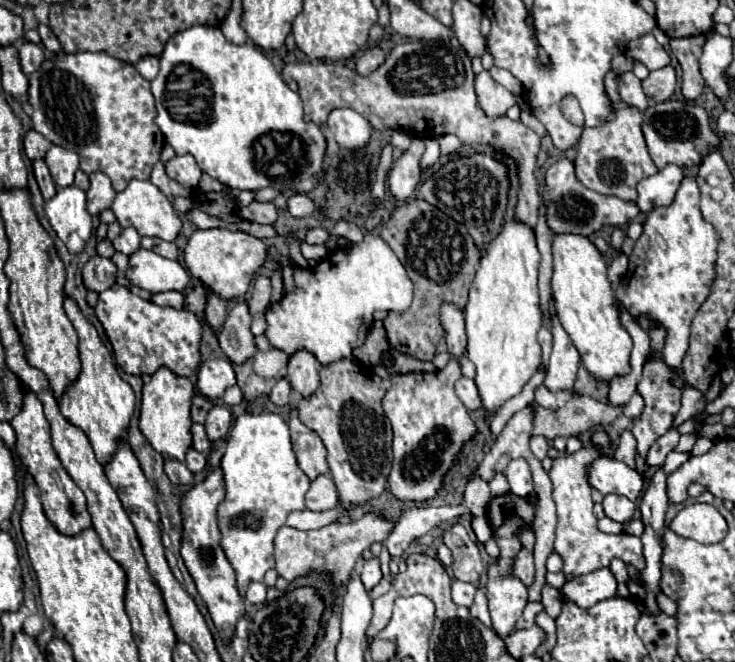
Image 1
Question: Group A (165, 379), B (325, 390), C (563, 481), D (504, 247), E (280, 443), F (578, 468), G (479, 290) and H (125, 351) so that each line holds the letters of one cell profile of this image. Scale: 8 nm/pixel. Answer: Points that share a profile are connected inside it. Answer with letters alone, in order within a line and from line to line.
A
B
C F
D G
E
H

